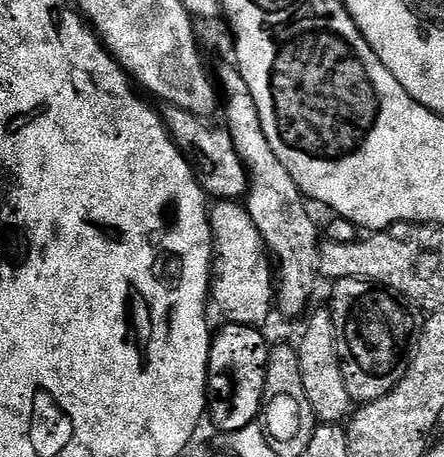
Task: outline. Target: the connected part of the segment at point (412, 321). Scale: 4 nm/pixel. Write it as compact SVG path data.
M337 279L331 287L330 310L334 317L342 373L346 377L346 393L350 393L353 404L356 405L378 401L378 397L386 397L386 393L394 390L398 381L402 381L402 377L408 372L409 362L416 348L420 346L421 316L415 315L417 312L413 304L409 303L403 295L369 283L367 279Z

